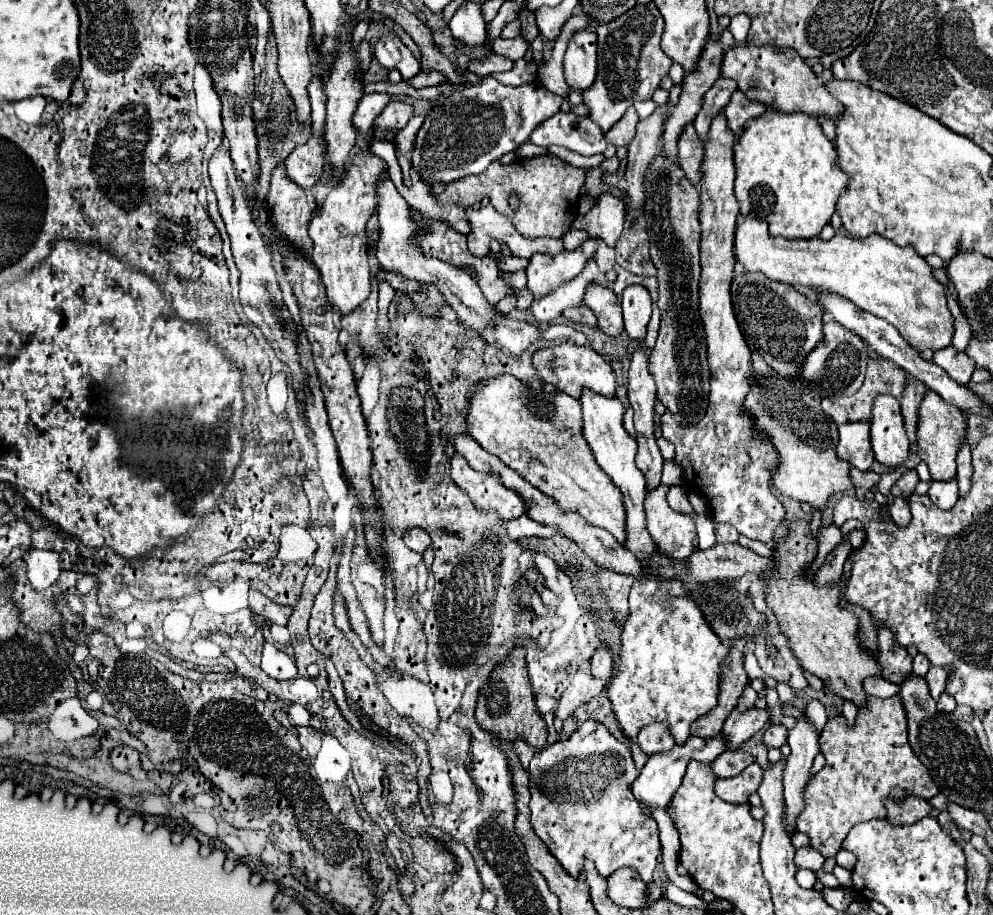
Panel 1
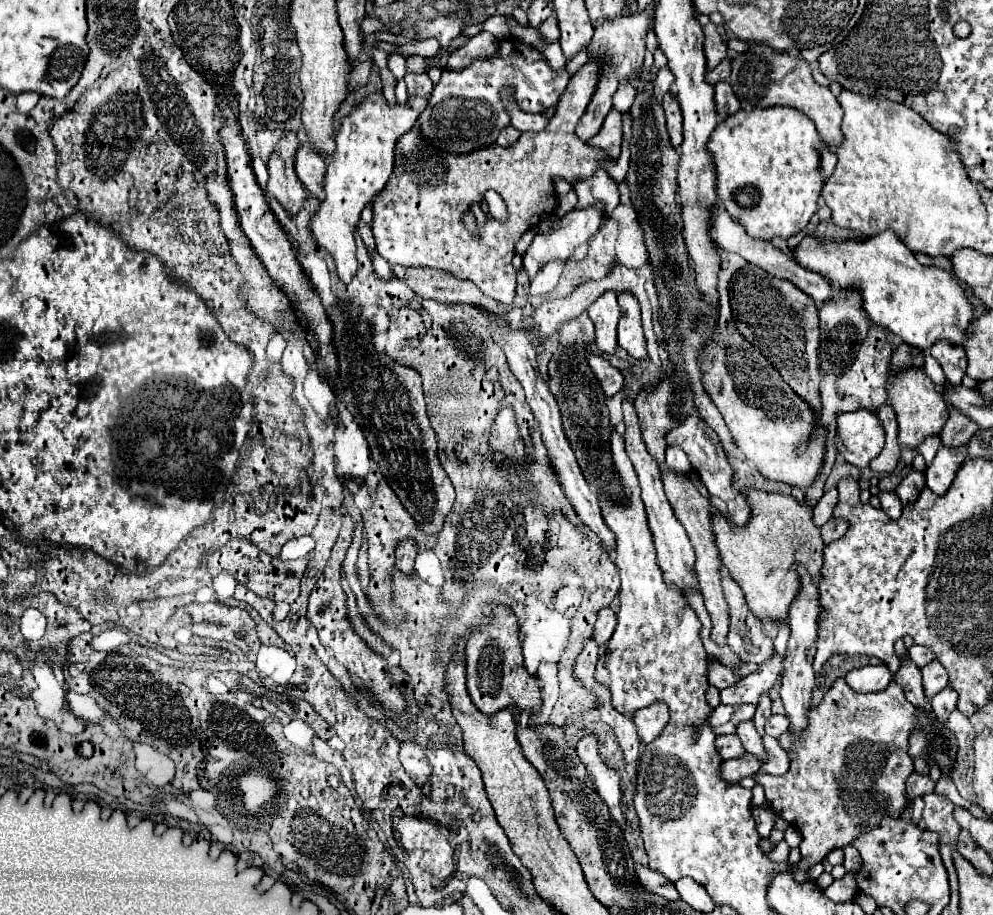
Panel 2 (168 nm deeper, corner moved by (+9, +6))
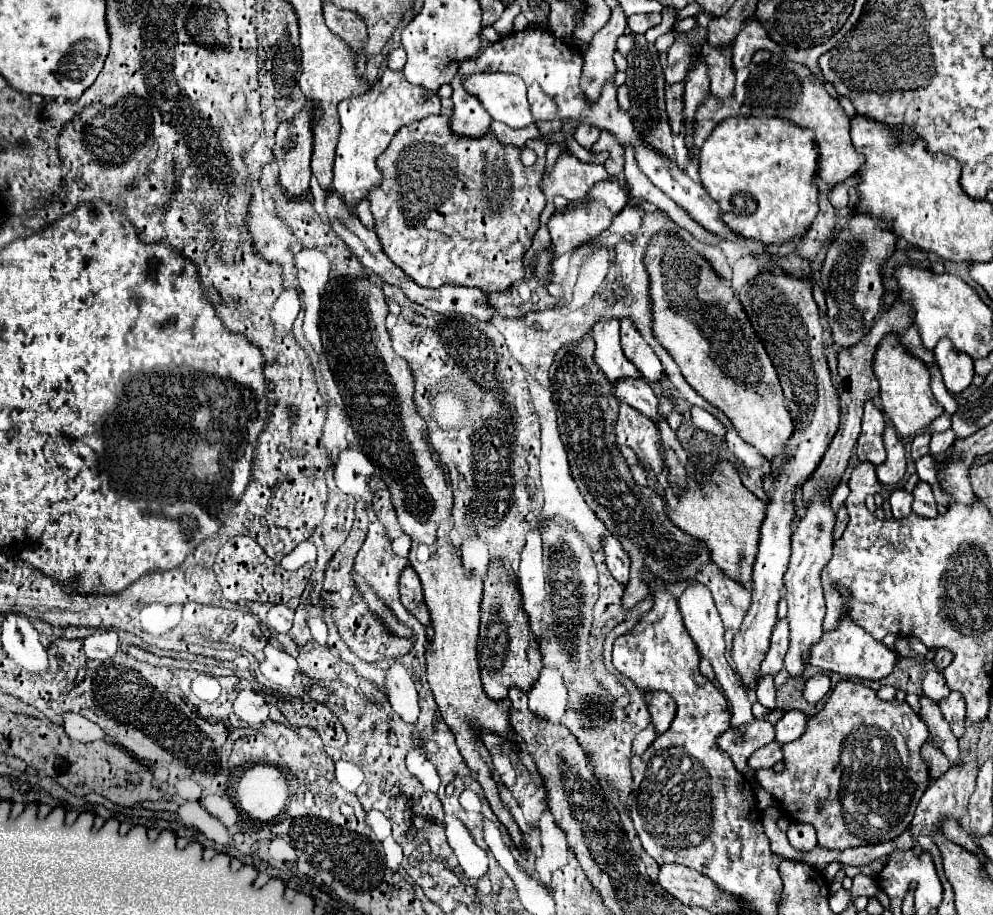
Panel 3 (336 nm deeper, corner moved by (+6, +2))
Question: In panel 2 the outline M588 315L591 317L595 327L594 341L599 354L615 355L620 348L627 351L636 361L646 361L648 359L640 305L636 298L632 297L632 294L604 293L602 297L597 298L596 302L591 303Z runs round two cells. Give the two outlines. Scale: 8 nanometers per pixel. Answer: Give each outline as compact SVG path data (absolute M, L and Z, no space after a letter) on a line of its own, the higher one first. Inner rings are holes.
M614 292L604 293L591 303L588 315L595 327L595 347L599 354L615 355L618 347L617 326L620 318L618 295Z
M629 293L618 295L620 318L617 326L618 347L636 361L646 361L647 342L642 327L639 302Z

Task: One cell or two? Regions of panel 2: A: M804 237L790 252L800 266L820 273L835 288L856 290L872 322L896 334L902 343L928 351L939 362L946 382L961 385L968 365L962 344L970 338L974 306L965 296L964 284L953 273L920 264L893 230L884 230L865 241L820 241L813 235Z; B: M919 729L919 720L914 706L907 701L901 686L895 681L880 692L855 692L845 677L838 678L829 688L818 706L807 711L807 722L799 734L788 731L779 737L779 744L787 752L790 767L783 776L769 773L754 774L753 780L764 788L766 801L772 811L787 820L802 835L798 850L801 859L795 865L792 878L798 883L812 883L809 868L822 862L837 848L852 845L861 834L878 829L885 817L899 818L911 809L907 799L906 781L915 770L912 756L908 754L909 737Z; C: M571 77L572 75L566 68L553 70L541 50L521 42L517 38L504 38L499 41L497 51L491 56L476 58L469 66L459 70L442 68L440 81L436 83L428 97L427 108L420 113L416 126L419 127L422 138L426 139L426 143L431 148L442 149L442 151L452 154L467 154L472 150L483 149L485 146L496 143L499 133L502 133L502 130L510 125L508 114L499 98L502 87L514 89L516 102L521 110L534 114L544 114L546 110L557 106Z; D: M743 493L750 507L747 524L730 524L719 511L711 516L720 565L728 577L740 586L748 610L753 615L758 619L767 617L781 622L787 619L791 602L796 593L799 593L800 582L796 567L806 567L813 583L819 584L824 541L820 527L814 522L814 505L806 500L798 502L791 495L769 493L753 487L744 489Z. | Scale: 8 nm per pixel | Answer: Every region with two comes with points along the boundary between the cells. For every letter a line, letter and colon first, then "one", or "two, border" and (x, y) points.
A: two, border (961, 345), (946, 339), (939, 339), (927, 350)
B: one
C: one
D: one

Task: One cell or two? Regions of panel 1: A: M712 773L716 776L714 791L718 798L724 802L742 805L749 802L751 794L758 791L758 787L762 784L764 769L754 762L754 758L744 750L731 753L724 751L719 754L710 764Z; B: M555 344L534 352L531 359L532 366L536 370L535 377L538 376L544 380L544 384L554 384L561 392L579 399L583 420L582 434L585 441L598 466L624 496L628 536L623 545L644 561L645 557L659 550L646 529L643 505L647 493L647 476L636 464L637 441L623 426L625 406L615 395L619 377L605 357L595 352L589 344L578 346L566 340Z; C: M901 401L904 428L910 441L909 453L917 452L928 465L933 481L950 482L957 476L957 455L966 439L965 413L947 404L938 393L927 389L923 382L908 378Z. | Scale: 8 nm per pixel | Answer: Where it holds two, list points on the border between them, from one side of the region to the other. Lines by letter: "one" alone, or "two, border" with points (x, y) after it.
A: two, border (754, 762), (750, 763), (737, 775), (717, 779)
B: two, border (614, 395), (602, 395), (584, 387), (579, 393), (579, 398)
C: two, border (927, 389), (917, 412), (917, 451)

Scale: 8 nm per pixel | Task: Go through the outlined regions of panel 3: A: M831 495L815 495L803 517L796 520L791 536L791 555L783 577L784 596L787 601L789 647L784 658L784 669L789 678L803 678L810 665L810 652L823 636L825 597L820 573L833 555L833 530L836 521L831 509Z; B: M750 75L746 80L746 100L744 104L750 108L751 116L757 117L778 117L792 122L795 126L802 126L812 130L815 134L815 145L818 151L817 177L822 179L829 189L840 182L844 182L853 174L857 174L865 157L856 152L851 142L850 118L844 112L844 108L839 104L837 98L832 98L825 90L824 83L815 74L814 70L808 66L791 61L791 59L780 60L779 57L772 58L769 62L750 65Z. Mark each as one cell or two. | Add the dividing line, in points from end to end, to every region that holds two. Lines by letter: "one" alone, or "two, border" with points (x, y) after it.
A: one
B: one

